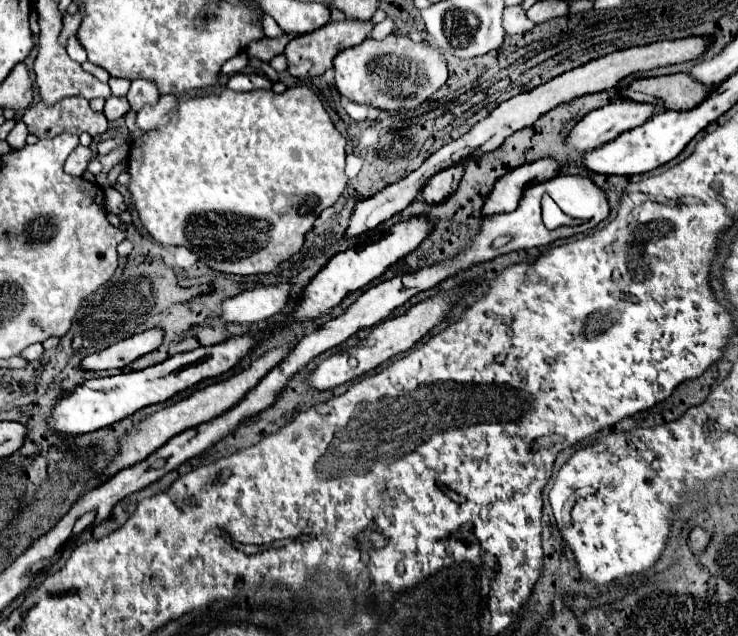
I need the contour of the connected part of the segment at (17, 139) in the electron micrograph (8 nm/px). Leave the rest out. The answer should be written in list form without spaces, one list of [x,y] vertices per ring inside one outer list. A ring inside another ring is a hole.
[[[19,120],[19,122],[17,122],[17,126],[9,132],[7,142],[9,142],[9,146],[15,150],[15,148],[21,148],[21,146],[25,144],[25,138],[27,138],[27,126]]]

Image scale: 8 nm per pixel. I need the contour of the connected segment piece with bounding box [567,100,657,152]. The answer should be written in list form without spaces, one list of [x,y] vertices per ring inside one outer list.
[[[611,102],[603,108],[589,112],[571,132],[567,142],[579,152],[597,148],[621,132],[637,128],[657,112],[655,104],[647,102]]]

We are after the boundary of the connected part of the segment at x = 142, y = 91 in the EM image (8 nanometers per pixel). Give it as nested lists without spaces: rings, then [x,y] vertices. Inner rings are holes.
[[[133,80],[131,90],[127,92],[127,100],[135,112],[141,110],[145,104],[155,104],[159,98],[161,98],[161,94],[159,94],[155,82],[151,82],[151,80]]]

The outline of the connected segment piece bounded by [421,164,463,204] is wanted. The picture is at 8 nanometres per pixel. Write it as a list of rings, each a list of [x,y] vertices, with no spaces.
[[[453,166],[447,168],[447,172],[439,172],[435,174],[423,188],[421,188],[421,200],[425,204],[439,204],[441,200],[445,200],[447,196],[451,196],[459,184],[463,176],[463,166]]]

